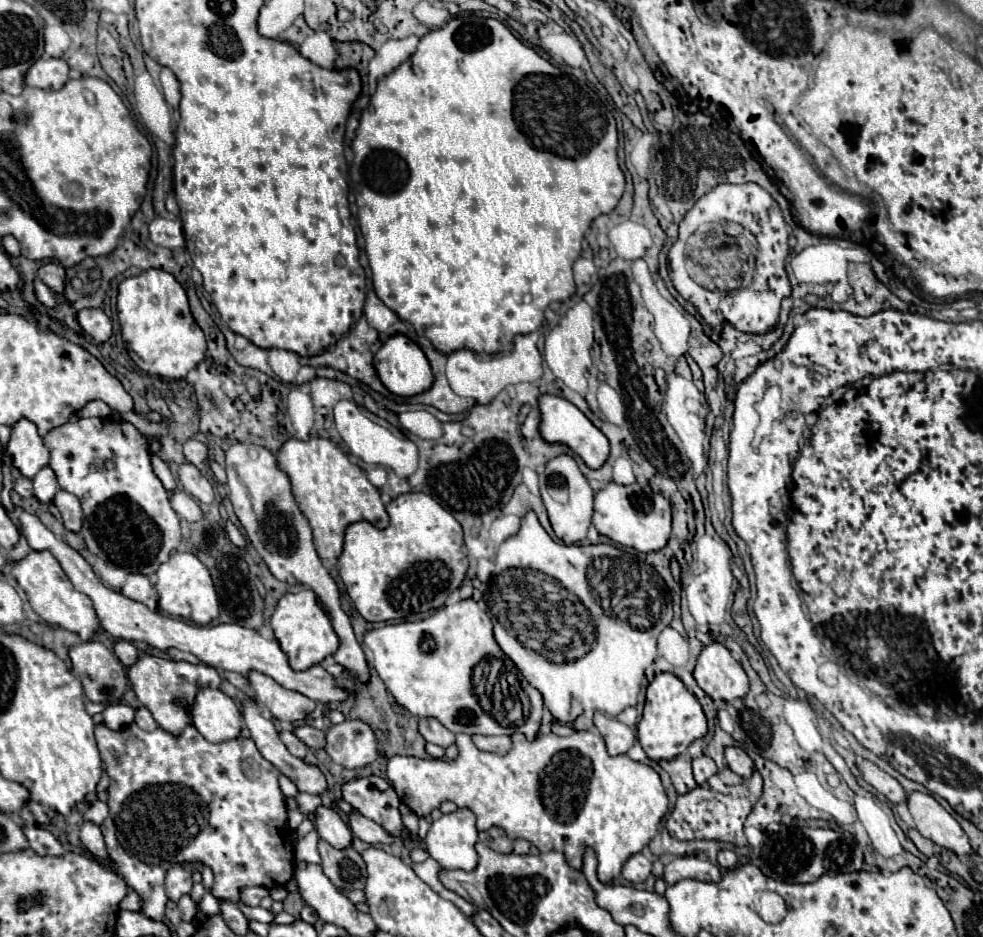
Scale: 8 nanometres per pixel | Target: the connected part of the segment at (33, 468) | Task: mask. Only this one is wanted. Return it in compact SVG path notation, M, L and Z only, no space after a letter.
M19 420L11 428L7 454L11 456L13 466L27 478L33 478L49 464L49 450L45 448L43 438L37 434L35 424L29 420Z

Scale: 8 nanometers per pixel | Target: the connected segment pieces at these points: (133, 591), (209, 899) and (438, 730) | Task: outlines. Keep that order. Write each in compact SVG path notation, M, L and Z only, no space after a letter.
M129 574L125 586L121 588L121 594L131 598L131 600L137 600L137 602L145 604L153 612L157 610L157 590L151 584L151 580L143 574Z
M207 892L201 900L199 900L199 910L205 914L205 916L213 916L213 914L219 914L219 900Z
M425 718L425 720L419 720L419 732L421 736L431 742L431 744L437 744L441 748L449 748L451 744L455 744L455 734L449 732L443 724L439 724L437 720L433 718Z

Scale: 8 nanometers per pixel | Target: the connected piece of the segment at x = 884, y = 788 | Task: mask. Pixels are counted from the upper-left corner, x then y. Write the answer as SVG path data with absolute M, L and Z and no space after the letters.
M861 760L861 762L857 764L857 768L859 768L859 772L861 772L861 778L863 778L867 784L871 784L877 792L881 792L883 796L887 796L893 804L901 804L901 802L905 800L907 792L901 788L901 784L899 784L893 776L889 776L887 772L879 770L873 762Z

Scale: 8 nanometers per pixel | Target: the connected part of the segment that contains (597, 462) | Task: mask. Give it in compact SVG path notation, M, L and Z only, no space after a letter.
M543 394L539 396L539 410L541 410L541 424L539 424L539 434L547 444L565 444L571 448L589 468L601 468L609 456L609 440L605 434L595 428L587 416L573 406L569 400L563 400L559 396L549 396Z

